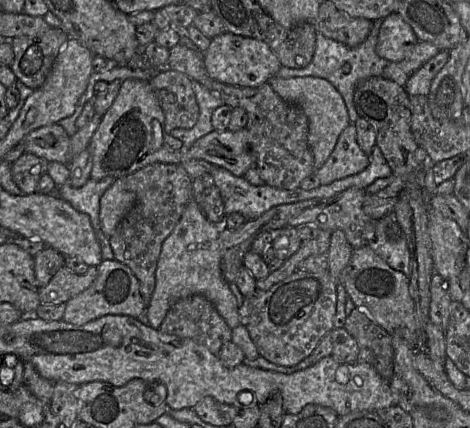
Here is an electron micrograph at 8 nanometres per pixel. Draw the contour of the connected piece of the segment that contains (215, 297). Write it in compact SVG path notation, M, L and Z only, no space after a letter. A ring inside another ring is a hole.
M191 199L162 245L155 274L155 289L146 308L150 327L158 329L173 303L191 295L206 297L231 329L240 324L236 297L221 271L219 234L220 227L210 222L196 200Z

